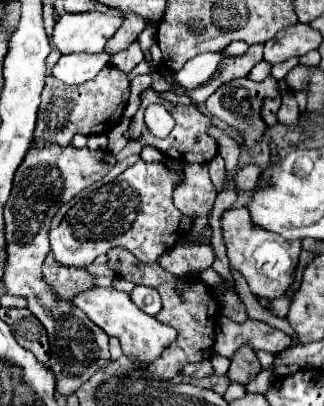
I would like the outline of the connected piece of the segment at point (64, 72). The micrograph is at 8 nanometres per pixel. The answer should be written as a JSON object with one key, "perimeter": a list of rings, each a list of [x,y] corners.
{"perimeter":[[[105,51],[99,55],[89,55],[89,53],[63,55],[51,69],[51,77],[67,85],[81,85],[93,79],[103,67],[107,67],[107,63],[109,63],[109,55]]]}

